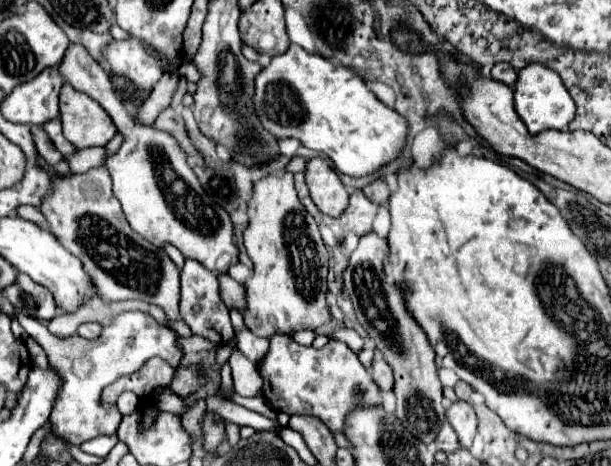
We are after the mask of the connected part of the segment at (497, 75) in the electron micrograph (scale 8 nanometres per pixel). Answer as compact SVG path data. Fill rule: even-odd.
M497 62L493 68L491 68L491 76L499 82L505 82L507 86L513 86L515 84L515 78L517 78L517 72L513 70L513 66L505 64L505 62Z

